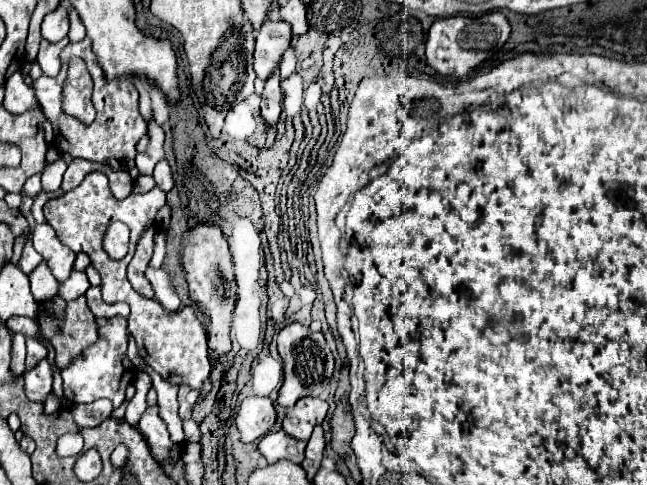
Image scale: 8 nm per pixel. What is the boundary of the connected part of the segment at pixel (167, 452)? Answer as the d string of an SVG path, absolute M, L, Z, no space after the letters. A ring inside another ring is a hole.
M153 406L145 412L145 418L139 420L139 432L147 438L147 444L149 444L149 450L151 454L155 456L155 460L161 464L165 462L167 458L171 458L171 462L181 462L181 456L183 454L183 444L177 444L171 440L169 436L169 430L165 426L165 422L161 420L159 416L159 408Z

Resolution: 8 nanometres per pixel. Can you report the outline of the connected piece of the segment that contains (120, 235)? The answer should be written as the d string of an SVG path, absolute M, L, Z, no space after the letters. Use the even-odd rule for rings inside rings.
M115 222L107 228L105 234L105 250L111 258L123 258L127 254L127 242L129 242L129 228L123 222Z

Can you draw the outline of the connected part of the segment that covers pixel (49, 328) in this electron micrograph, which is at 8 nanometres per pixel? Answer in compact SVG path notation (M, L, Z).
M81 296L77 300L71 300L71 302L65 304L65 316L63 316L63 320L53 318L51 314L45 312L45 308L41 308L37 320L27 320L23 316L13 316L11 320L7 320L7 326L13 332L21 332L21 334L31 336L35 340L49 342L55 348L55 356L57 356L55 364L61 370L67 368L67 364L71 364L71 360L75 360L75 356L81 356L85 348L89 348L91 344L95 344L95 340L99 340L99 326L95 322L93 312L87 308L85 296Z

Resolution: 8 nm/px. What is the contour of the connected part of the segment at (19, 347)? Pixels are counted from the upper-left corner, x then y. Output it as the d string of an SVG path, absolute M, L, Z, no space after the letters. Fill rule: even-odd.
M15 334L13 336L13 370L19 374L19 372L25 372L25 336L19 336Z

